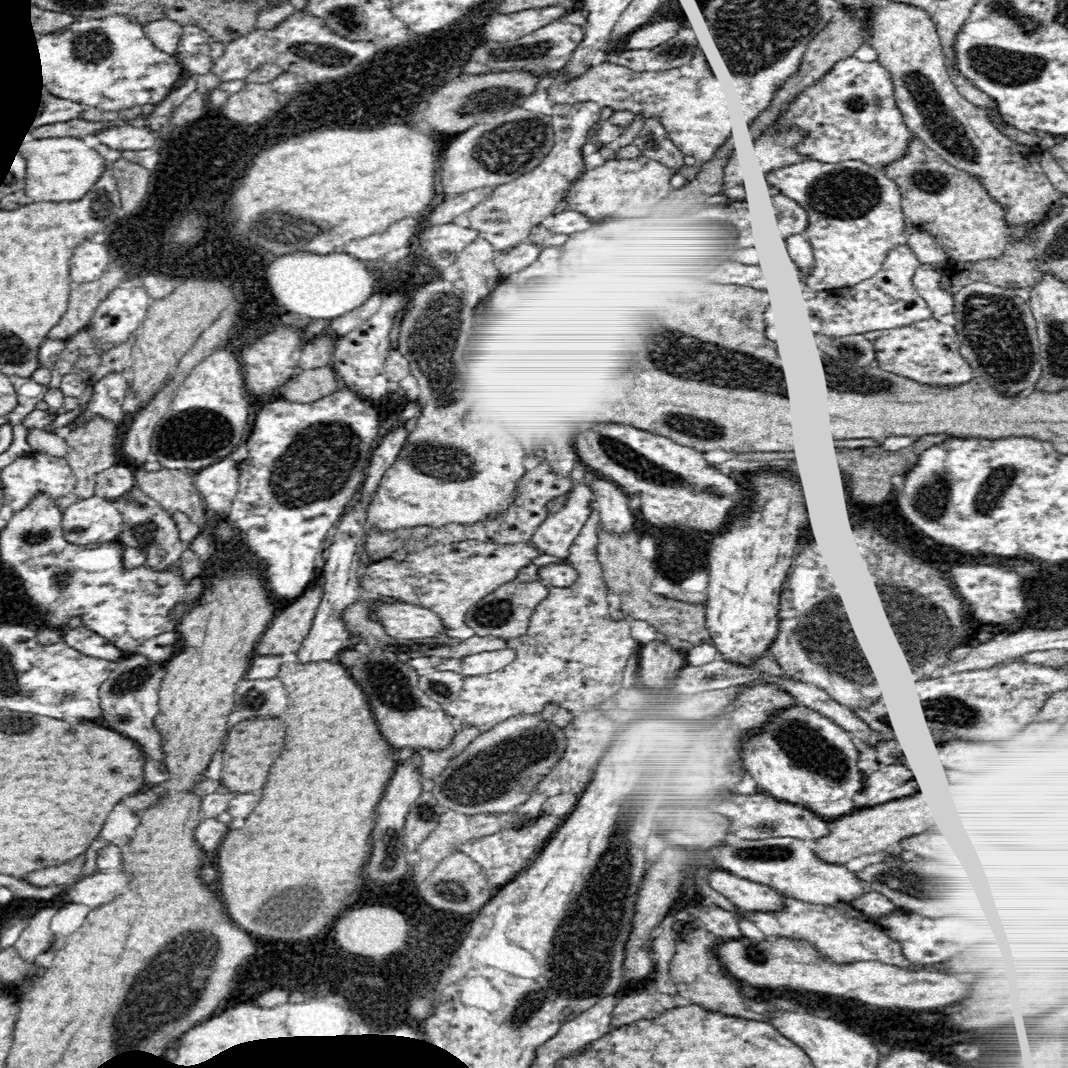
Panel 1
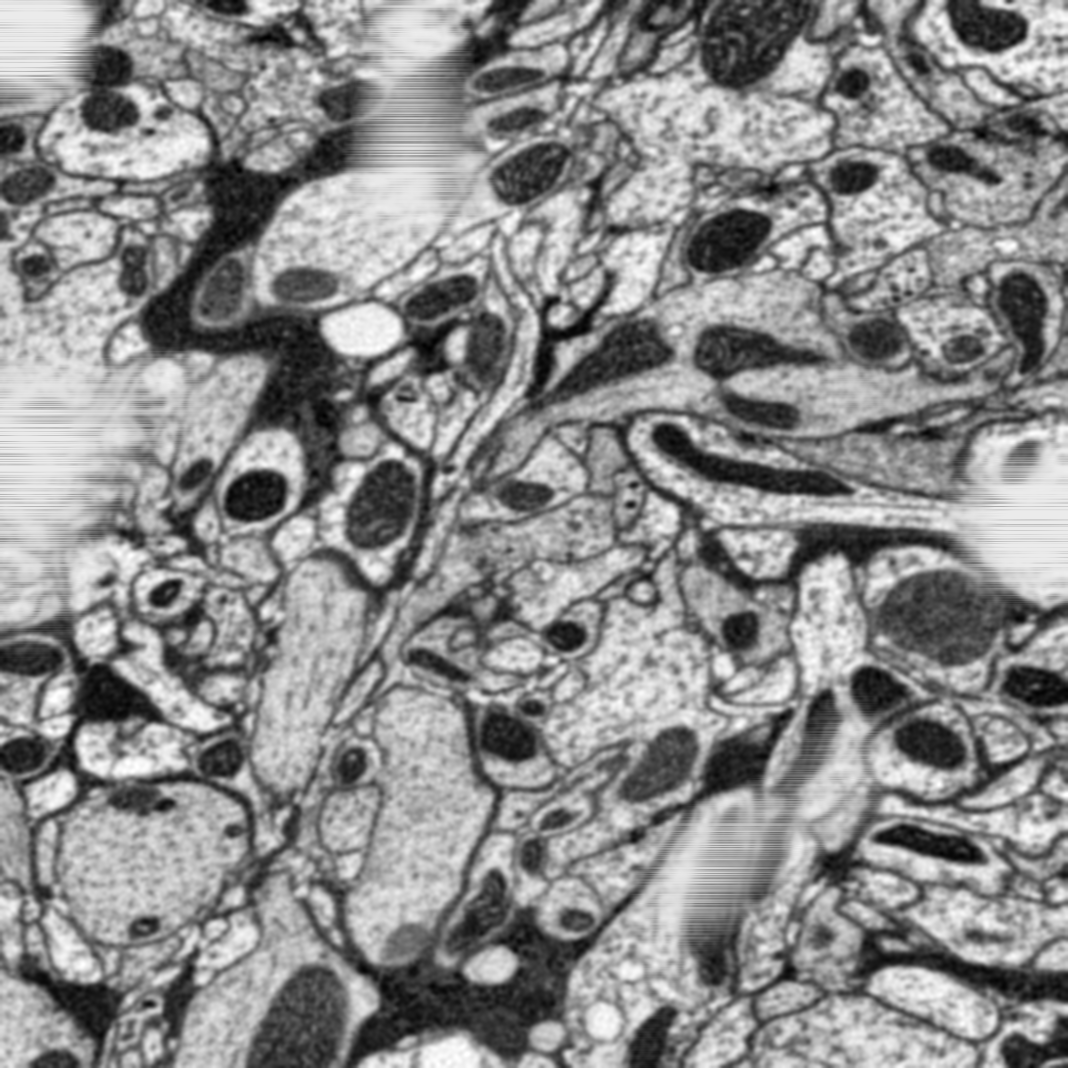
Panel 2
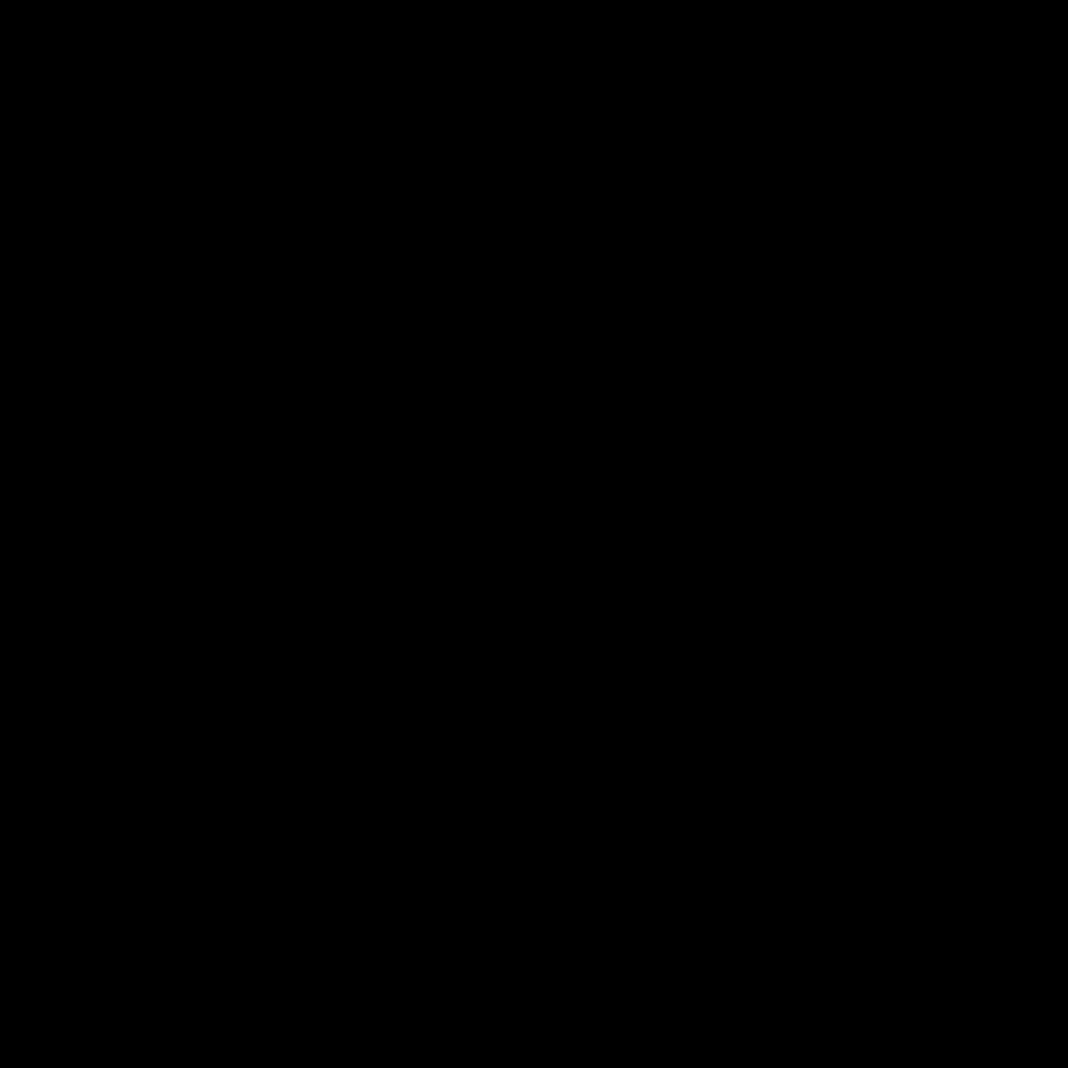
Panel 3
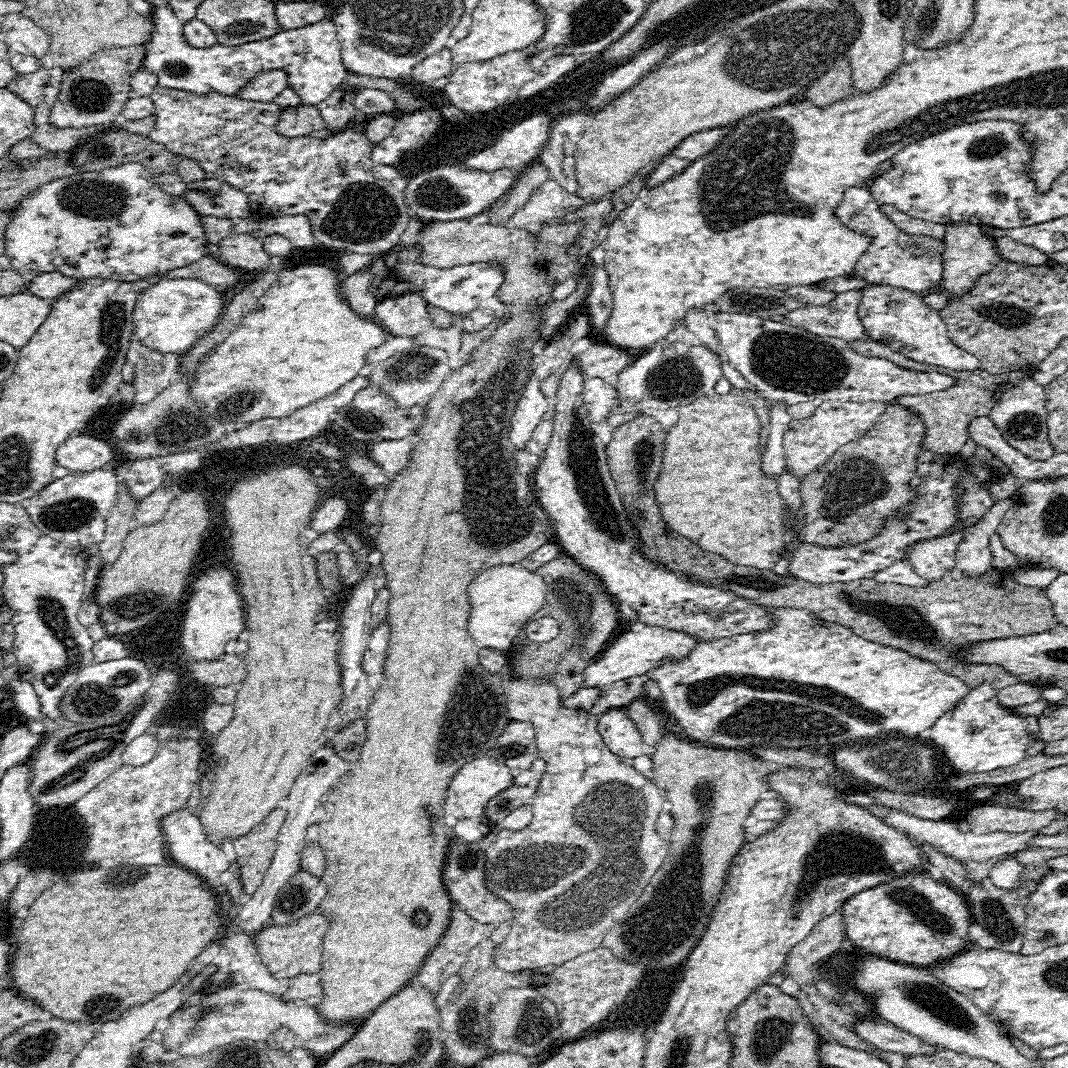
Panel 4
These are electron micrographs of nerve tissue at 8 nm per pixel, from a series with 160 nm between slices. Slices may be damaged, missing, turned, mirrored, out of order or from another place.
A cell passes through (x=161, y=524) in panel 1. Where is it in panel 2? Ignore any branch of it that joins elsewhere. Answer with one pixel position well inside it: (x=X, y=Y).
(x=235, y=623)

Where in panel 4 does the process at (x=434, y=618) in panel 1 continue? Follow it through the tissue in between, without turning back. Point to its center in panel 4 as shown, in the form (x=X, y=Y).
(x=477, y=783)

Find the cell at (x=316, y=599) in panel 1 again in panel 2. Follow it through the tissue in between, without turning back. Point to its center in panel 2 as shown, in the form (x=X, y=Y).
(x=353, y=700)

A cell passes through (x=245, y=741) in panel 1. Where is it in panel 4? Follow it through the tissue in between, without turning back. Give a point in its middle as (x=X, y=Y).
(x=293, y=950)

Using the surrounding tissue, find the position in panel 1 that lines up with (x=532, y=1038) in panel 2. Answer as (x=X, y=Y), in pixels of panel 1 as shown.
(x=409, y=1011)

